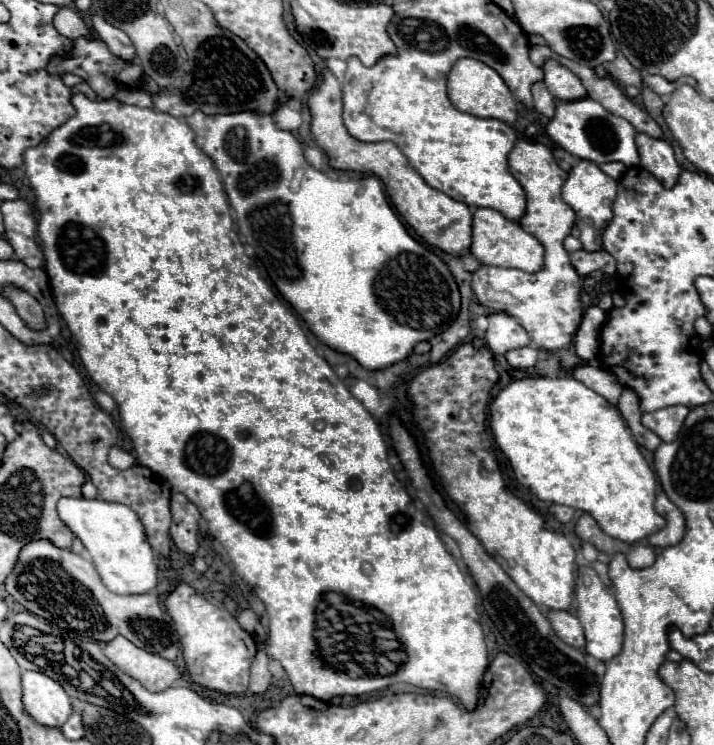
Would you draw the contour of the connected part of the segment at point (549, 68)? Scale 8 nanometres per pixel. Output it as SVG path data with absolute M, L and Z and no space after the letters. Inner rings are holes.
M547 58L543 64L543 82L549 92L561 100L577 100L587 96L581 80L567 66L561 66L553 58Z

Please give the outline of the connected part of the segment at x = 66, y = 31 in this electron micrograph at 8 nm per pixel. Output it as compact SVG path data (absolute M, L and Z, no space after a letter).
M59 8L55 18L53 18L53 24L55 24L55 30L71 40L79 38L79 36L85 36L89 34L85 22L81 20L81 16L69 8Z

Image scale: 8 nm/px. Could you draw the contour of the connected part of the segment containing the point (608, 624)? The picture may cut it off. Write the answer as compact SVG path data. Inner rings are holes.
M581 566L579 576L575 582L575 596L577 596L577 618L585 630L585 650L593 658L601 662L613 660L621 652L621 642L623 642L623 618L619 612L619 606L613 598L611 588L607 588L595 570L591 566Z

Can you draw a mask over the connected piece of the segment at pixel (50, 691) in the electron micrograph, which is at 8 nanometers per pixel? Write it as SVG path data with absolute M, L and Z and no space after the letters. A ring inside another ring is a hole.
M23 672L23 706L25 712L43 726L59 728L71 710L71 698L59 682L41 672Z

